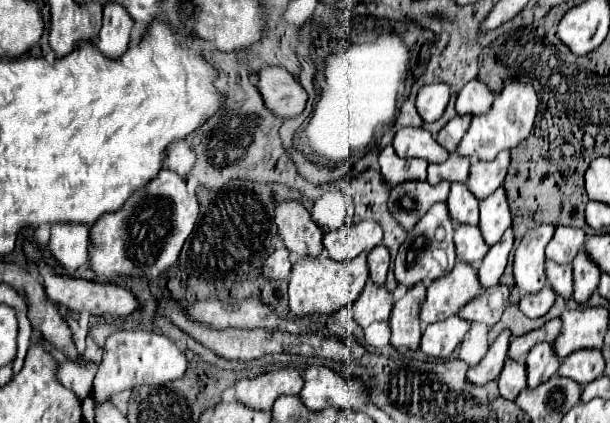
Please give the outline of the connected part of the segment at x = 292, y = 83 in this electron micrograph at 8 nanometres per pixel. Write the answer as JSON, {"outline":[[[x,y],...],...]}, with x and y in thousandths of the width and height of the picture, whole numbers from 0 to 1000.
{"outline":[[[430,161],[423,170],[420,208],[433,232],[433,246],[462,284],[495,270],[505,241],[505,217],[489,184],[466,161]]]}

